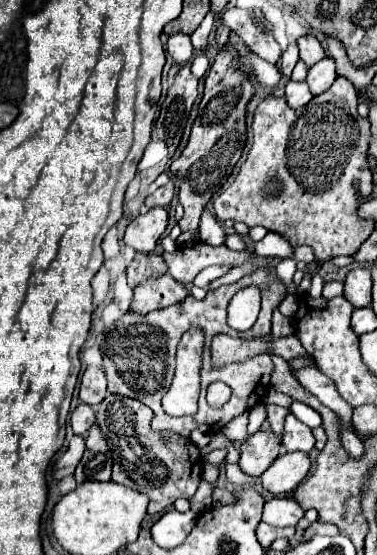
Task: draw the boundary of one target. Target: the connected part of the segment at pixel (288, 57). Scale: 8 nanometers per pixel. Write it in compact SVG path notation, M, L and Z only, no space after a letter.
M289 44L289 48L281 54L281 74L285 78L291 76L291 70L295 68L295 64L299 62L299 54L297 54L297 44Z

